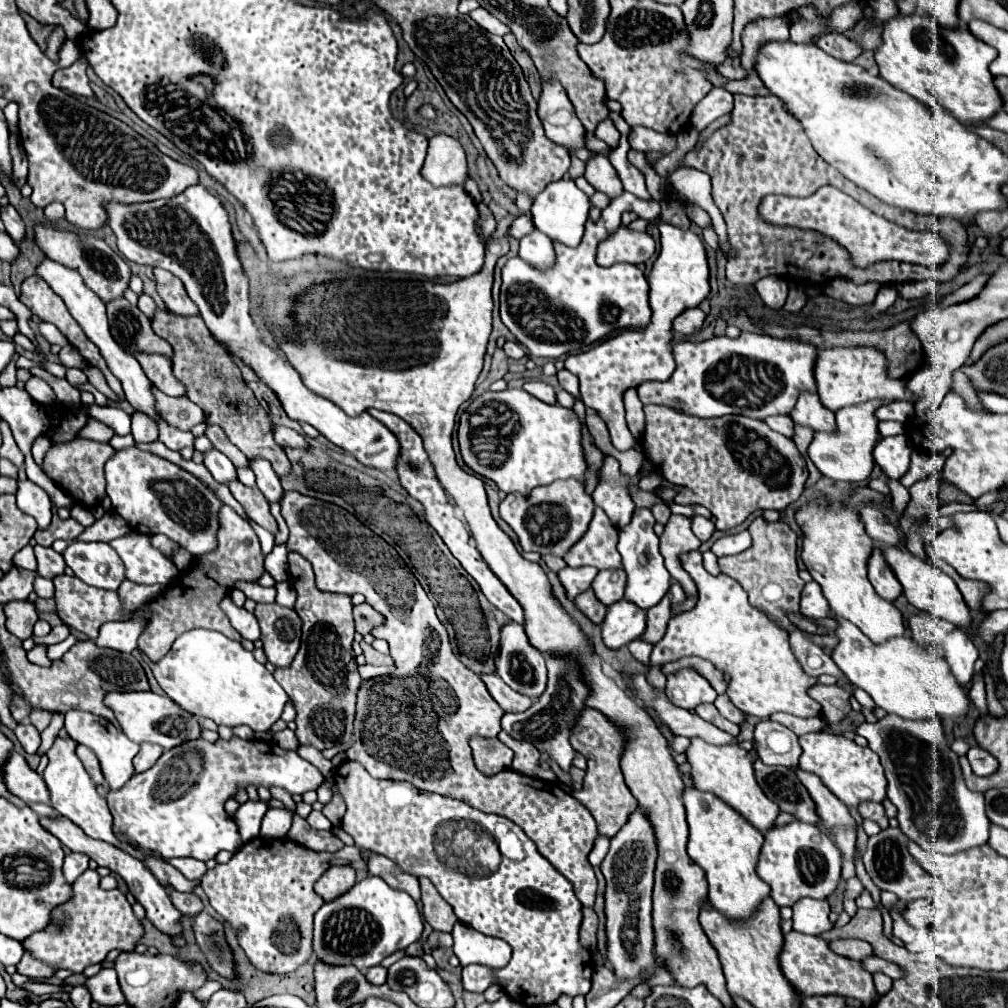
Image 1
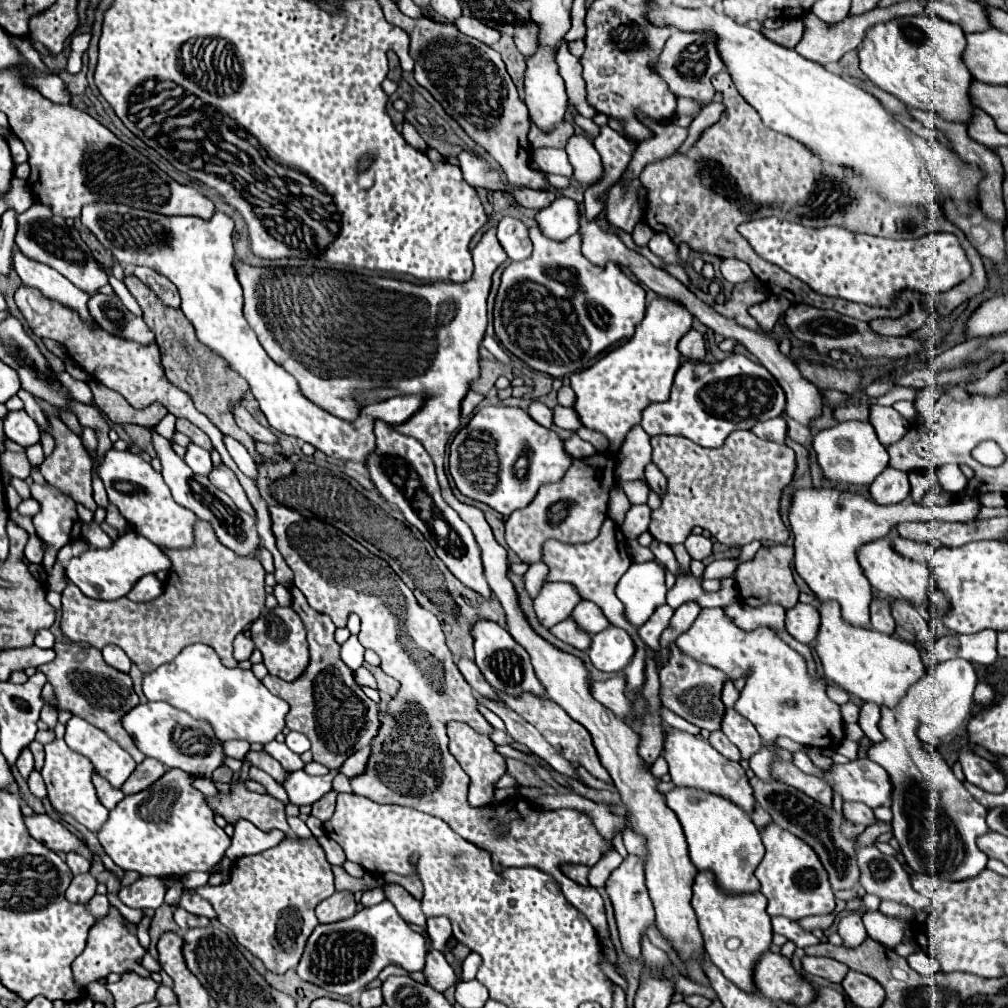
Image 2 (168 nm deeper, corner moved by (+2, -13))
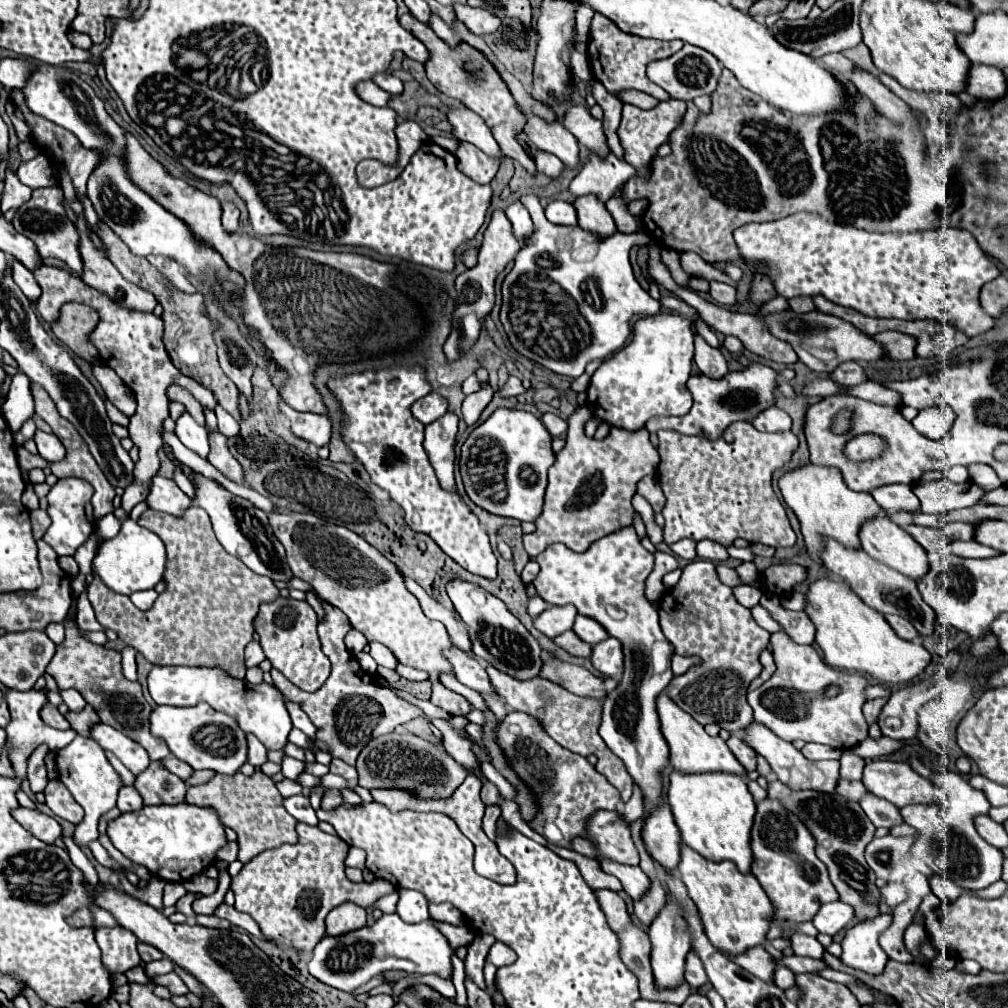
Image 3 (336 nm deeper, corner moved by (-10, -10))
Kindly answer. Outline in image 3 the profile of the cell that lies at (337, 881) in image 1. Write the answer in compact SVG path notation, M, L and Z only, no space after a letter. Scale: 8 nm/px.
M341 903L327 915L327 933L343 935L343 931L351 931L355 927L365 925L365 909L355 903Z

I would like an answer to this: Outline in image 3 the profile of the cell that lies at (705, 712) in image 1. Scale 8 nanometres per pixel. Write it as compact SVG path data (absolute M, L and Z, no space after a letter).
M731 735L727 739L727 745L731 749L731 753L737 757L737 761L747 769L747 771L753 771L757 767L757 761L755 761L755 751L739 737L739 735Z

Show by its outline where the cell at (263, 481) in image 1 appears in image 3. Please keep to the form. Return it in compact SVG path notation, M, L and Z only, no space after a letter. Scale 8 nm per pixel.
M219 405L215 409L215 415L217 415L217 421L219 421L219 431L227 437L227 439L237 439L239 437L239 423L229 415L225 413Z

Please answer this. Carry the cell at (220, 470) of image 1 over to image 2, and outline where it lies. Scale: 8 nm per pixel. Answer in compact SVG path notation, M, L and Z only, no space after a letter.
M189 442L187 444L187 452L183 456L183 460L187 462L187 466L195 472L195 474L203 474L207 476L213 468L213 462L211 462L211 454L207 450L203 450L201 446Z

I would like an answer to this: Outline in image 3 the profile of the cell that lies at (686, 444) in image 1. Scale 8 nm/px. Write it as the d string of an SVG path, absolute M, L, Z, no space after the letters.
M733 423L717 441L689 437L675 431L659 431L657 437L661 455L657 481L667 497L667 503L661 511L665 517L663 541L667 545L673 545L683 537L695 541L713 539L721 545L729 545L737 537L743 537L747 541L759 541L771 547L791 547L795 543L795 531L791 529L785 507L777 499L771 485L773 473L785 467L791 461L793 451L797 449L797 437L791 431L761 433L751 423Z

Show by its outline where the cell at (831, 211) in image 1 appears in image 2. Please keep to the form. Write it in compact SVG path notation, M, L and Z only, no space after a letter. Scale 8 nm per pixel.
M771 216L741 224L739 234L761 258L799 278L817 294L879 308L891 308L895 294L901 290L939 296L971 276L971 262L957 236L949 232L935 232L917 240L891 240L849 232L839 226L807 228Z

